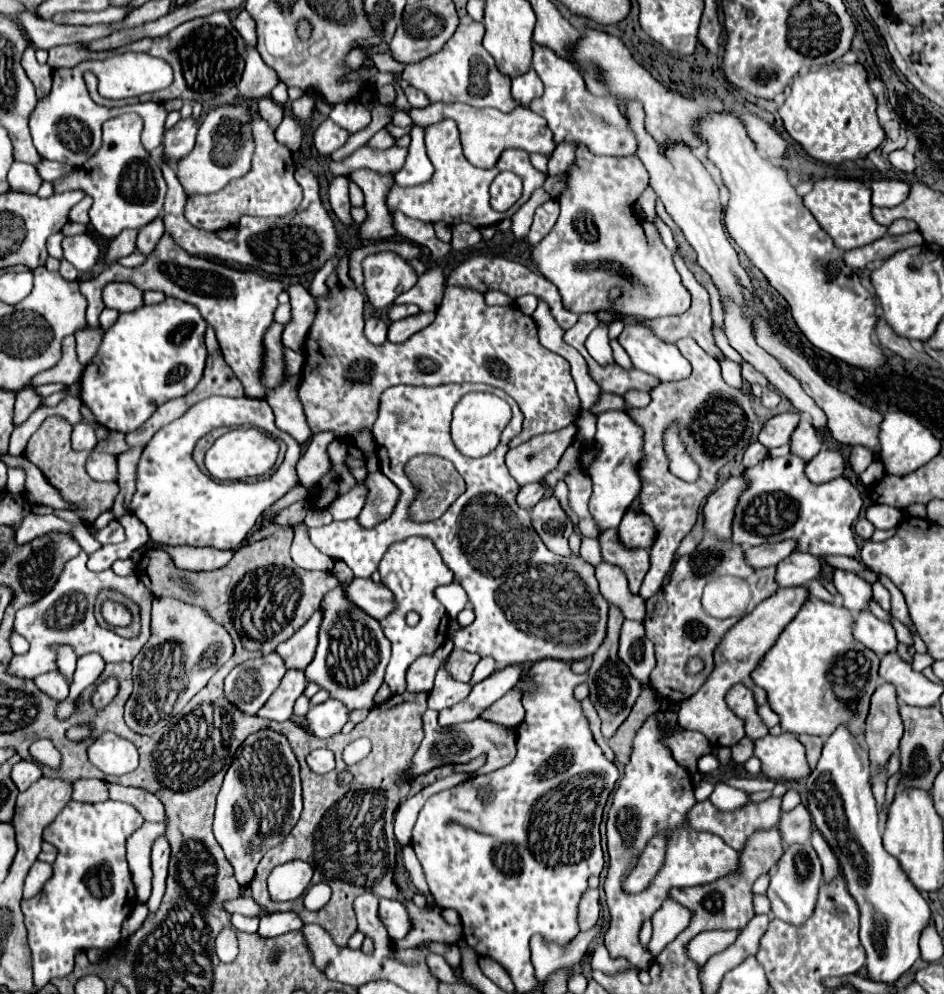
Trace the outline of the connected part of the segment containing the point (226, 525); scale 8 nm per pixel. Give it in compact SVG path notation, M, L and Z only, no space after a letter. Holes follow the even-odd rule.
M208 397L160 429L144 447L142 459L138 463L138 491L132 499L130 511L148 527L152 541L234 551L246 541L248 533L256 529L262 515L292 487L298 485L296 463L300 457L300 443L288 433L276 429L274 413L266 399ZM224 425L252 425L268 431L274 437L280 437L288 445L284 465L280 465L274 475L258 481L220 483L208 479L208 475L204 475L194 463L192 449L202 435Z

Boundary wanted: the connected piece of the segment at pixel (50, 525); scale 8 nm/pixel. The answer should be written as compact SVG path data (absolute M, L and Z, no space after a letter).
M28 513L22 521L22 525L16 532L16 542L19 545L32 541L34 537L40 537L48 531L64 531L64 533L72 533L72 527L58 519L56 515L36 515L36 513Z

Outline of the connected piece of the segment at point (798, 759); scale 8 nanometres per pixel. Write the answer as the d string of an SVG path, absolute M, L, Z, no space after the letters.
M792 733L756 739L754 757L762 763L762 775L770 779L802 779L810 775L806 749Z

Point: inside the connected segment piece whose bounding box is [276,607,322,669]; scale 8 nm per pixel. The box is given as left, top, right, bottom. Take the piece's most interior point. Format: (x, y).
(297, 652)

